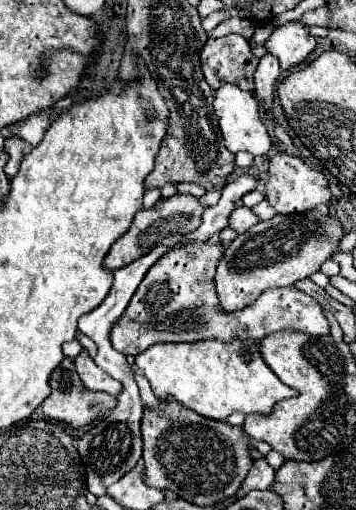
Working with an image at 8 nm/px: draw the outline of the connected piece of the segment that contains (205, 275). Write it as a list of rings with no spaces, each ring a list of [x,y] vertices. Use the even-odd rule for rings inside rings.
[[[217,238],[191,242],[181,248],[171,248],[155,262],[139,290],[135,290],[127,314],[119,318],[111,332],[111,344],[125,356],[137,356],[147,346],[157,342],[201,342],[201,340],[263,340],[281,330],[297,330],[311,336],[329,334],[329,322],[315,298],[303,294],[295,286],[265,290],[257,302],[239,312],[225,312],[215,292],[215,268],[223,258],[225,244]]]

